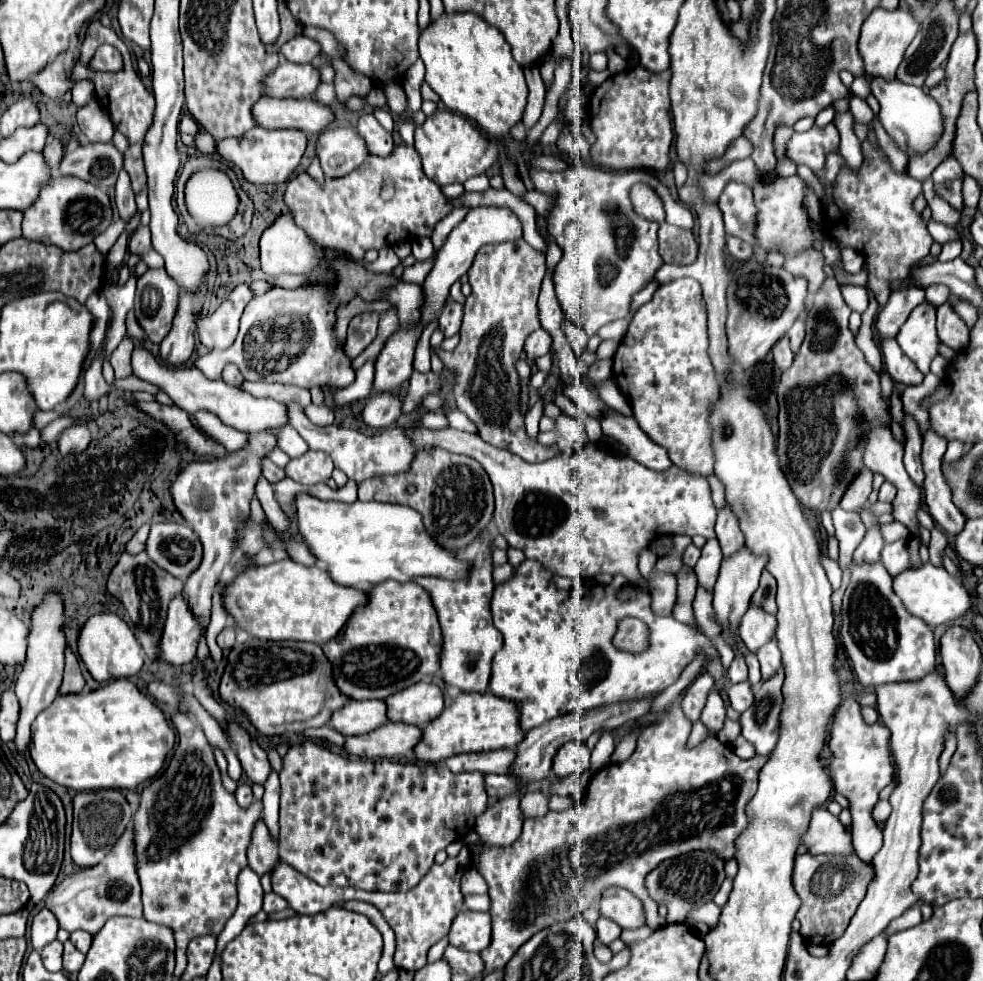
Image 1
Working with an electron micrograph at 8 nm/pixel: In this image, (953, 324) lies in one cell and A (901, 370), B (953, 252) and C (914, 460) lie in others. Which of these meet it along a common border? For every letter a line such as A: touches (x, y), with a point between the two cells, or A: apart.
A: apart
B: apart
C: apart

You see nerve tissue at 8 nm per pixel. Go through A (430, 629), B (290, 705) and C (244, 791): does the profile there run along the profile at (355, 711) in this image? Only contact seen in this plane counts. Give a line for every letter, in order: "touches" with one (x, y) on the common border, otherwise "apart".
A: touches (366, 699)
B: touches (335, 710)
C: apart

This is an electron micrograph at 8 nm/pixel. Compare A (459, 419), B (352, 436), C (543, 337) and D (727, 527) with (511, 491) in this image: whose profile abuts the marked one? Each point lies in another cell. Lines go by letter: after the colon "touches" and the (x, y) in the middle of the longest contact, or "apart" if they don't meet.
A: touches (461, 430)
B: touches (409, 438)
C: apart
D: touches (714, 524)

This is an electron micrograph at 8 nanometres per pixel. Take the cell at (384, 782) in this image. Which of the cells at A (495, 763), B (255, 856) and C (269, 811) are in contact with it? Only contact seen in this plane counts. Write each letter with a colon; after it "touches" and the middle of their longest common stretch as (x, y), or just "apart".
A: touches (462, 771)
B: touches (278, 850)
C: touches (279, 807)

